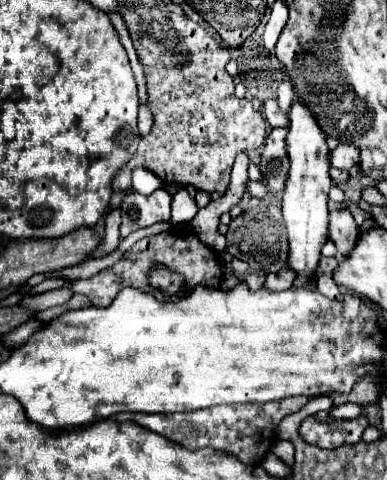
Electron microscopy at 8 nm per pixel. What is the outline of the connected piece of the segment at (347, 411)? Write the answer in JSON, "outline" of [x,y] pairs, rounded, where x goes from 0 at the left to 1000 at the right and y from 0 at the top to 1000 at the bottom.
{"outline":[[[889,840],[889,844],[873,844],[873,848],[863,848],[858,852],[858,869],[868,869],[868,873],[920,873],[920,869],[930,869],[930,865],[941,865],[941,844],[930,844],[930,840]]]}

